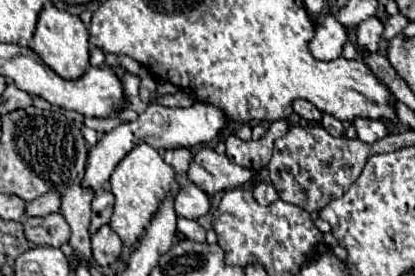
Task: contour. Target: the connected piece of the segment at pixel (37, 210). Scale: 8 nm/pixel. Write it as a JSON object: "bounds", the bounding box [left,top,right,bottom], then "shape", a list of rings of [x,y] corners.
{"bounds":[27,192,61,216],"shape":[[[47,192],[27,204],[27,216],[47,216],[51,212],[59,212],[61,196],[57,192]]]}

